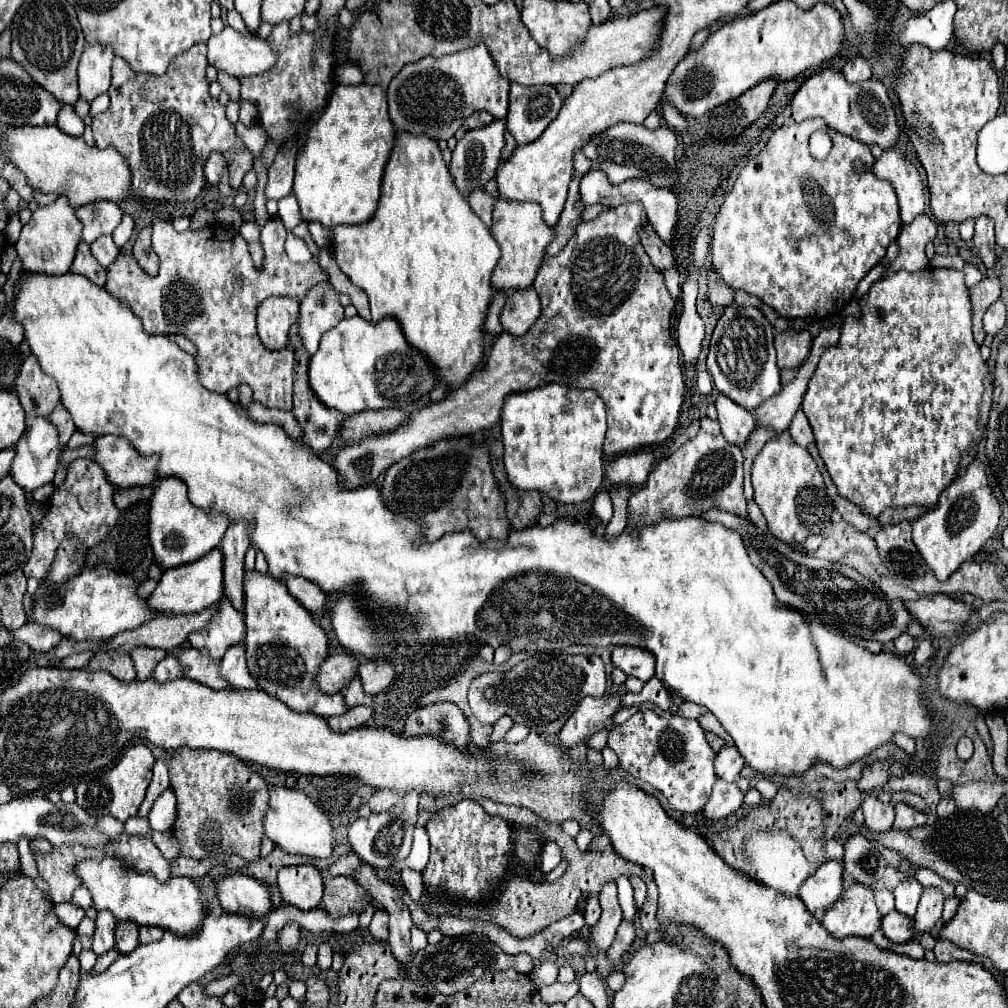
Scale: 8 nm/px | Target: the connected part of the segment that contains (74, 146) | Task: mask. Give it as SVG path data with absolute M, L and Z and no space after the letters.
M24 126L8 128L4 152L28 178L28 184L42 192L68 196L72 208L80 208L98 200L120 204L132 196L132 172L126 158L114 148L86 146L82 138L68 136L56 126Z

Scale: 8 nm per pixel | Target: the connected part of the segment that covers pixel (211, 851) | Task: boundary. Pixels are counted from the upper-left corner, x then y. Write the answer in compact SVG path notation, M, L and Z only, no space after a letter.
M180 746L172 752L168 774L178 800L172 834L180 840L180 856L204 860L230 850L246 864L260 860L268 786L258 772L232 754Z

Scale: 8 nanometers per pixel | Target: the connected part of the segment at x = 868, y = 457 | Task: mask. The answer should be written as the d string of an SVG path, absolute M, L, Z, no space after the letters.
M924 268L918 272L890 272L886 278L872 284L870 292L862 298L860 304L862 304L862 316L860 318L848 316L842 324L838 344L824 350L816 366L816 372L810 378L808 390L804 394L802 410L814 430L816 446L824 460L824 466L830 472L832 482L836 484L842 498L856 504L868 516L880 516L880 512L884 512L886 508L910 506L910 504L924 504L934 508L942 490L952 484L962 454L978 440L978 426L976 426L978 404L984 392L982 378L988 370L986 362L980 356L978 344L972 340L972 302L970 302L970 290L964 282L964 272L954 272L944 268Z

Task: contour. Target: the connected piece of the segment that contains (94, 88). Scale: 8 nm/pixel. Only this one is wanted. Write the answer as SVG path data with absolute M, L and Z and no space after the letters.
M92 44L86 46L78 66L78 86L80 96L92 102L96 96L104 94L110 88L110 68L114 60L114 50L106 44Z

